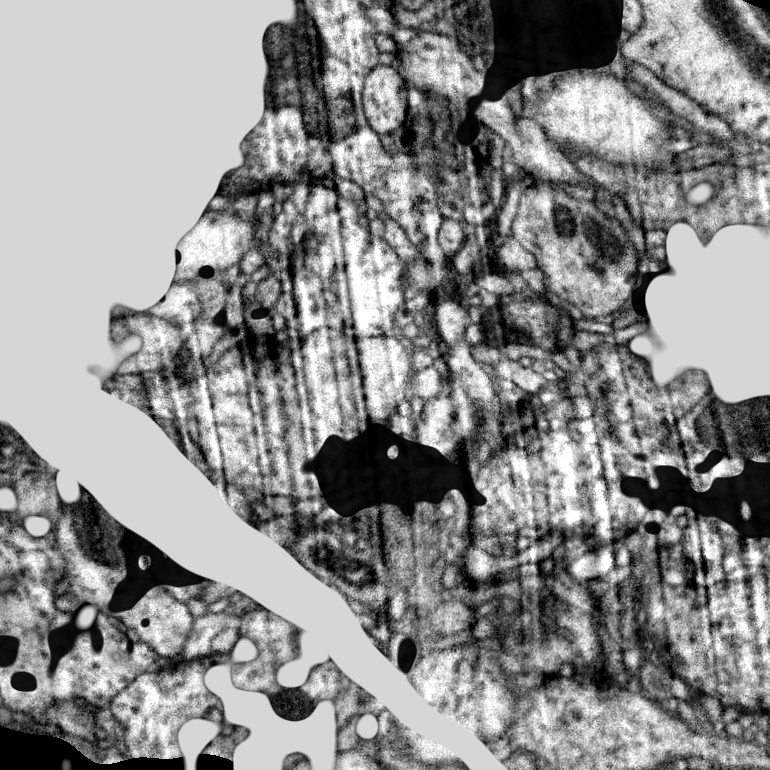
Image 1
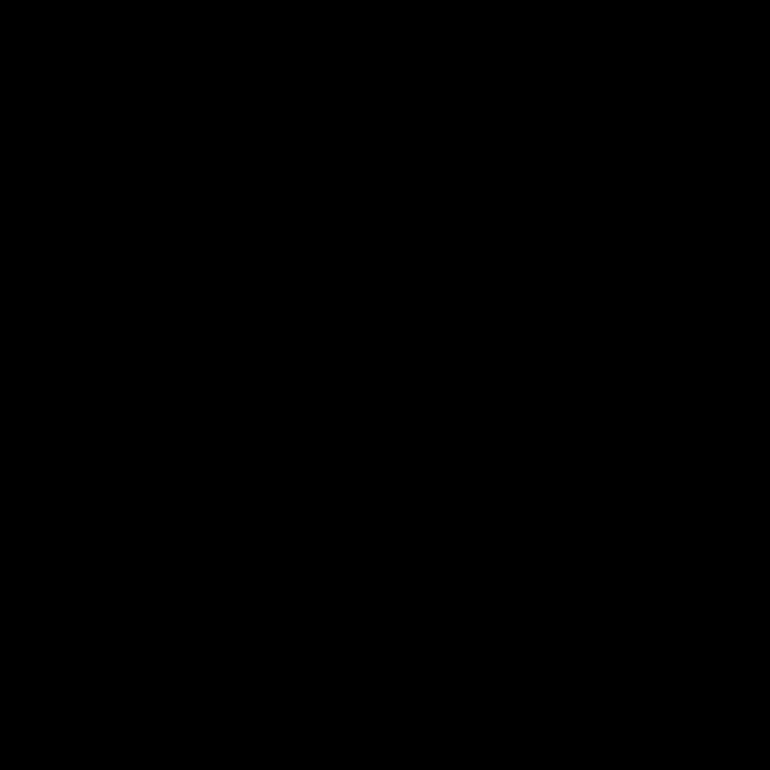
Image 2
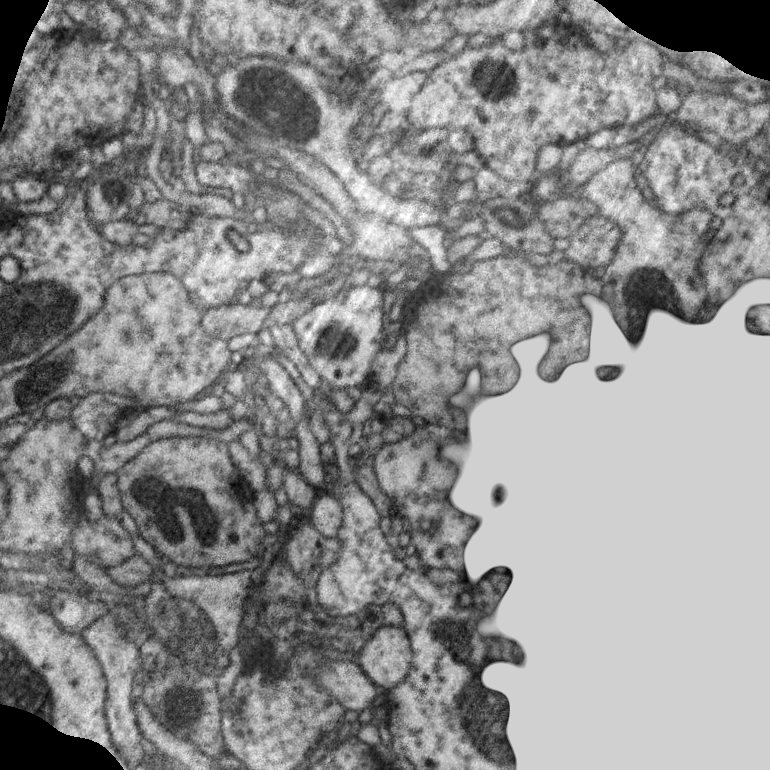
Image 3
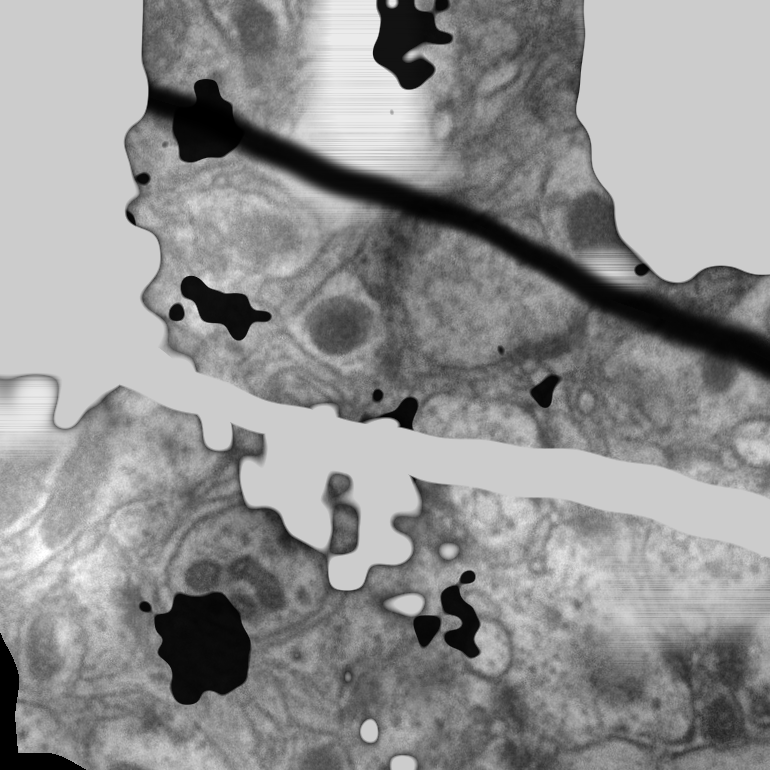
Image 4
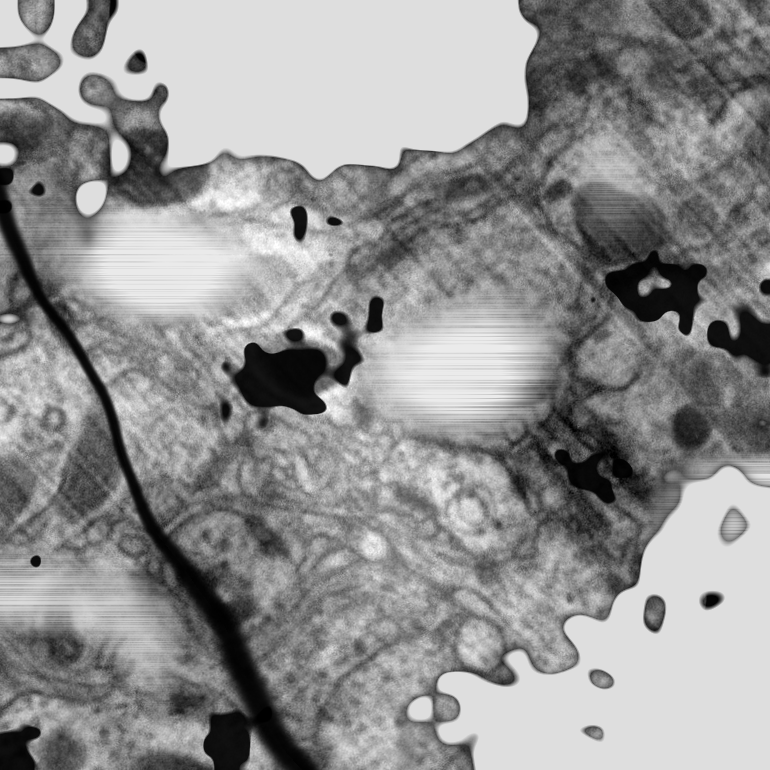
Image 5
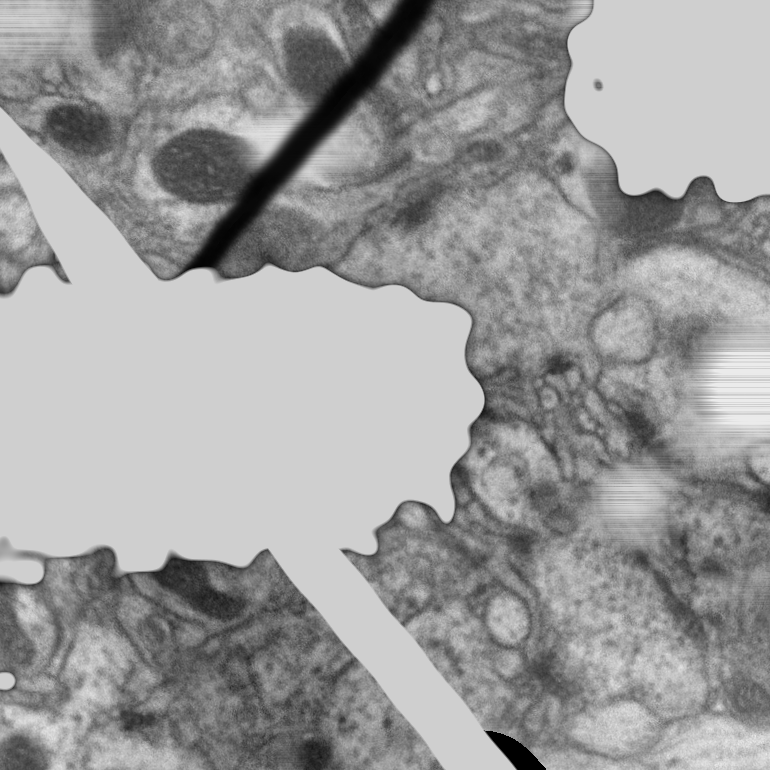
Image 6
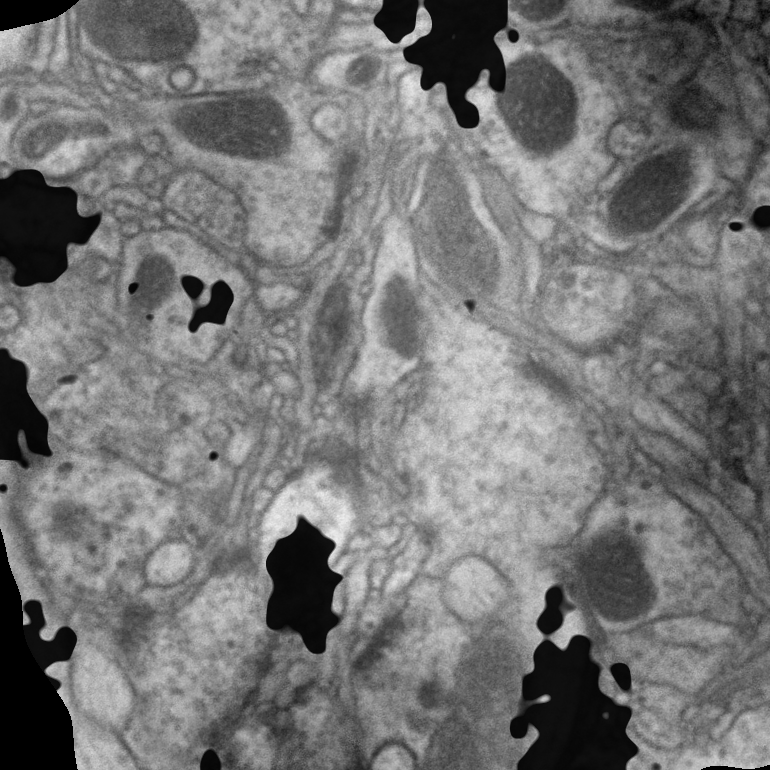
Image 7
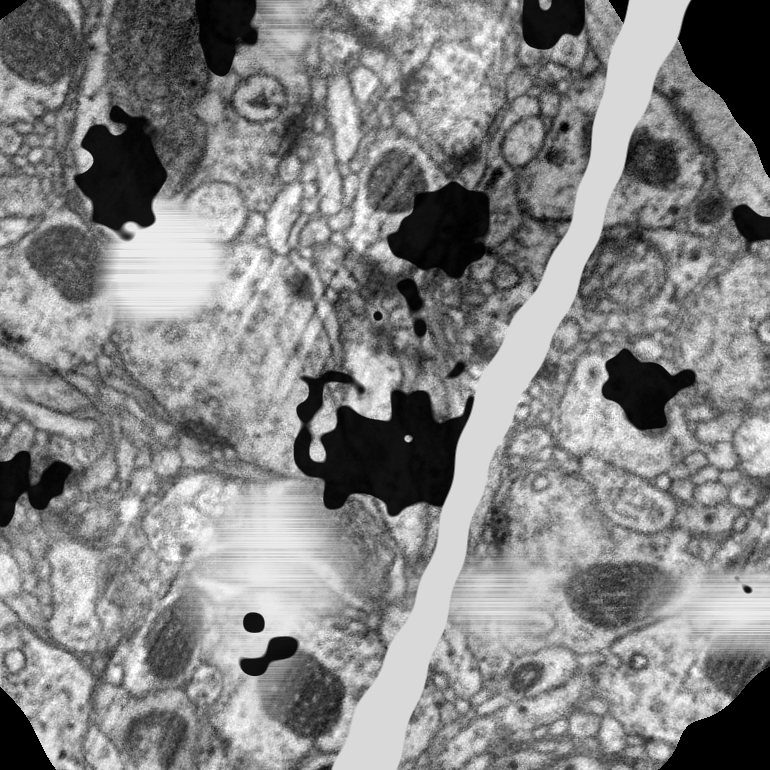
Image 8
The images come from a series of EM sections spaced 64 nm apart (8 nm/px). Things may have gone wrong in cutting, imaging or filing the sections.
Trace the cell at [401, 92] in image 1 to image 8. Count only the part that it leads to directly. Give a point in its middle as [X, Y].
[523, 139]

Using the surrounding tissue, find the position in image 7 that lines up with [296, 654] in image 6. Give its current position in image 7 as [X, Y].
[118, 403]

